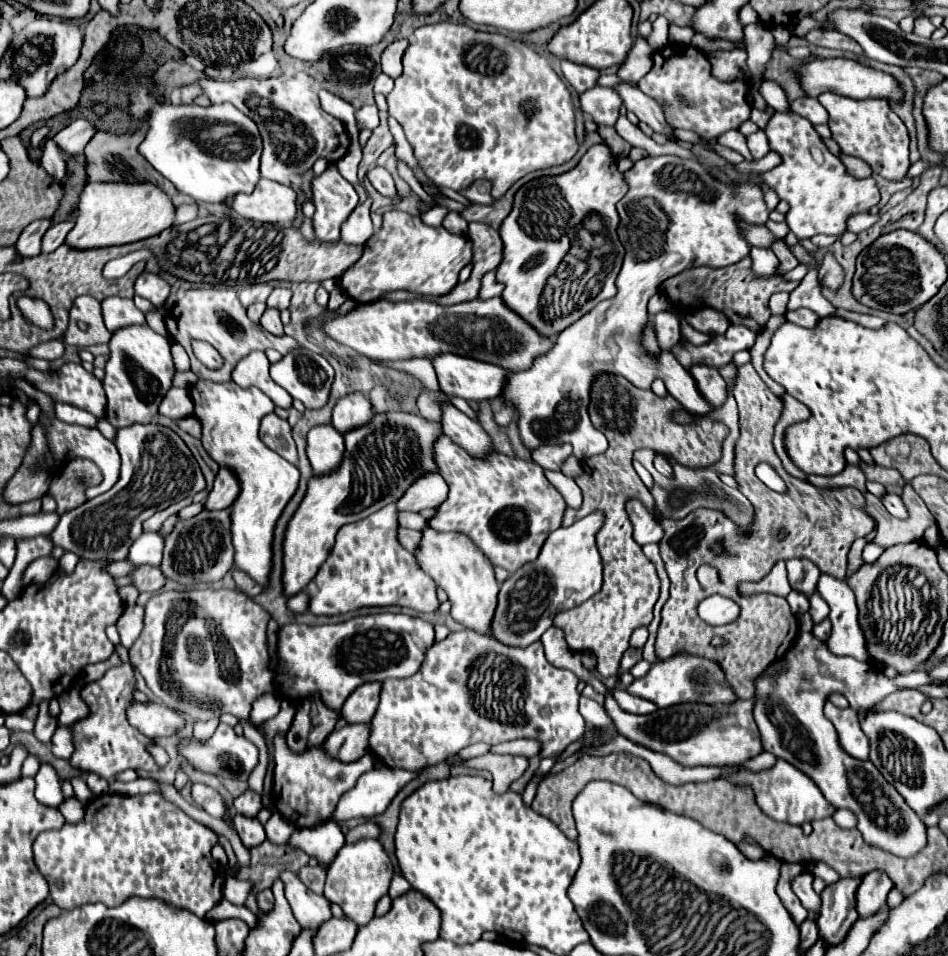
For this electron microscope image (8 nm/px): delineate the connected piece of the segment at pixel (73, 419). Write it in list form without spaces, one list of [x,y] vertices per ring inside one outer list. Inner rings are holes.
[[[57,403],[55,415],[63,423],[77,423],[77,425],[83,425],[83,427],[96,427],[98,421],[95,415],[91,415],[89,411],[83,411],[79,407],[71,407],[67,403]]]

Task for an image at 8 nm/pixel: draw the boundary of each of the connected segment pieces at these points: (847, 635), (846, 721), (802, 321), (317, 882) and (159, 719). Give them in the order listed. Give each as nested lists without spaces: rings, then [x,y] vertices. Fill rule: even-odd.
[[[820,575],[817,591],[831,607],[829,619],[833,623],[833,631],[827,639],[829,649],[837,656],[851,656],[871,663],[871,657],[867,655],[867,641],[857,619],[859,609],[855,603],[855,593],[849,589],[847,581],[831,575]]]
[[[827,701],[825,717],[833,723],[837,737],[839,737],[839,745],[843,747],[843,751],[847,751],[855,759],[867,761],[869,759],[869,739],[859,727],[857,711],[851,707],[837,709],[833,703]]]
[[[795,309],[795,311],[789,311],[789,313],[785,315],[785,319],[787,319],[789,323],[795,323],[795,325],[807,327],[807,329],[815,327],[817,321],[819,321],[817,313],[813,313],[811,309]]]
[[[315,865],[315,867],[303,867],[301,871],[299,871],[299,877],[301,877],[301,881],[309,887],[309,889],[313,889],[317,895],[321,895],[323,893],[323,883],[325,883],[325,871],[319,867],[319,865]]]
[[[131,703],[127,709],[129,723],[147,737],[165,737],[181,731],[183,719],[169,707],[159,703]]]

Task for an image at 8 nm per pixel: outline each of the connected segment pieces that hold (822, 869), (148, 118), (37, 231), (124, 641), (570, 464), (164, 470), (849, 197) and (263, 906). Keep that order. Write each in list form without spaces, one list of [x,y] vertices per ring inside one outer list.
[[[812,862],[808,864],[808,868],[814,876],[821,877],[827,885],[836,883],[840,879],[836,871],[822,862],[815,862],[814,866]]]
[[[137,87],[131,95],[127,113],[135,119],[143,119],[149,127],[145,141],[139,145],[141,155],[199,205],[225,203],[225,199],[235,197],[237,193],[255,191],[261,179],[261,135],[255,121],[231,103],[211,107],[199,107],[195,103],[159,103],[145,87]]]
[[[39,219],[35,223],[31,223],[19,237],[19,241],[15,243],[17,251],[21,257],[35,257],[39,255],[39,247],[41,247],[41,239],[43,239],[43,231],[47,231],[51,227],[51,219]]]
[[[139,605],[127,607],[121,619],[117,621],[117,631],[121,635],[121,645],[129,649],[143,631],[143,607]]]
[[[571,455],[571,457],[563,463],[563,467],[561,467],[561,473],[567,475],[567,477],[577,477],[581,471],[583,471],[581,461],[579,461],[575,455]]]
[[[133,423],[131,427],[123,427],[117,433],[115,445],[123,461],[115,487],[61,515],[59,525],[49,533],[53,545],[81,559],[125,559],[131,543],[141,535],[141,523],[147,517],[205,489],[205,477],[189,447],[175,431],[163,425]]]
[[[775,113],[769,119],[765,131],[771,149],[781,153],[783,163],[763,173],[763,179],[777,191],[781,199],[789,203],[786,223],[799,240],[805,241],[819,234],[841,237],[849,215],[865,213],[869,207],[879,203],[879,189],[875,179],[851,177],[839,157],[829,153],[807,119],[795,113]]]
[[[265,889],[265,891],[261,891],[257,895],[257,905],[259,905],[259,913],[261,915],[271,911],[271,907],[273,907],[273,893],[271,893],[271,889]]]

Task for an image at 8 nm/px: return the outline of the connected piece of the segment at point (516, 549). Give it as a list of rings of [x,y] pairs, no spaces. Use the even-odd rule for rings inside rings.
[[[441,435],[435,443],[435,461],[441,477],[449,485],[449,497],[437,509],[435,517],[429,519],[429,525],[443,533],[467,535],[483,551],[483,555],[487,555],[491,565],[499,565],[509,573],[515,573],[521,565],[533,561],[539,555],[547,535],[561,527],[567,503],[561,497],[561,493],[547,481],[543,467],[539,467],[537,463],[509,455],[491,455],[485,461],[473,459],[467,451],[457,447],[447,435]]]

